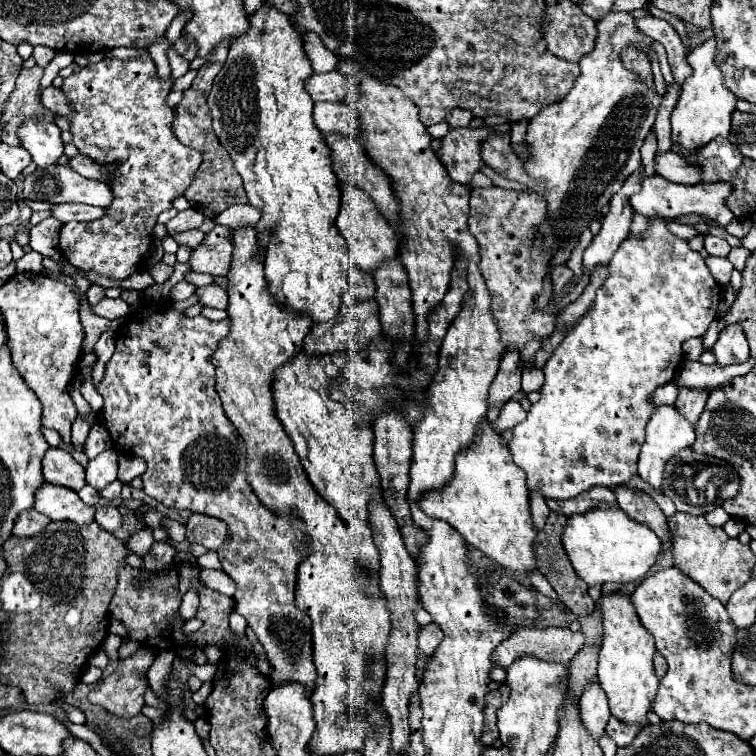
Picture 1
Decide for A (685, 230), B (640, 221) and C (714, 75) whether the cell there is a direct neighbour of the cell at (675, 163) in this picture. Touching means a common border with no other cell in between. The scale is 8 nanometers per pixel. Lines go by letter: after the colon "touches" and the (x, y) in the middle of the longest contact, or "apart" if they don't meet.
A: apart
B: apart
C: touches (676, 152)

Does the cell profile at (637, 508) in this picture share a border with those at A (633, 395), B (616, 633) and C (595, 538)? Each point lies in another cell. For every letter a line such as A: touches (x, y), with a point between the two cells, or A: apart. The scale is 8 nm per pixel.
A: touches (617, 485)
B: apart
C: touches (642, 523)

